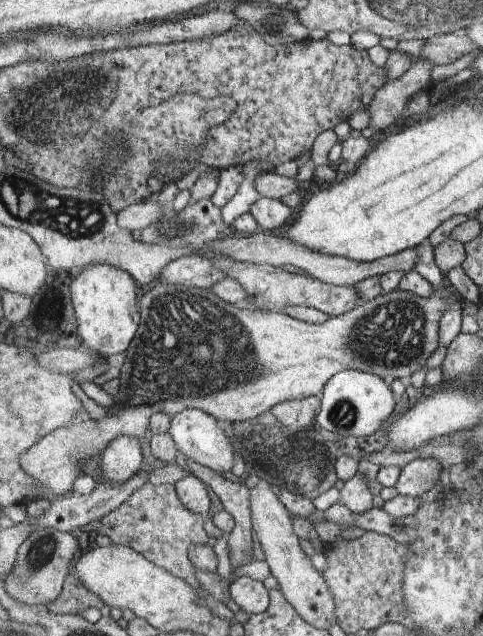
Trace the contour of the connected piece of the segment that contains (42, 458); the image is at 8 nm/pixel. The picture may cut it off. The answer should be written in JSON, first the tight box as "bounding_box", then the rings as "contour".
{"bounding_box":[20,282,460,498],"contour":[[[160,282],[160,284],[144,294],[140,300],[142,317],[141,325],[138,329],[137,337],[133,340],[133,343],[126,352],[126,359],[120,369],[120,376],[118,377],[120,382],[122,382],[120,385],[120,392],[114,396],[112,406],[106,408],[106,412],[108,413],[107,418],[95,421],[94,419],[87,419],[84,417],[79,421],[72,423],[70,426],[61,427],[60,429],[56,429],[54,432],[47,434],[41,441],[37,441],[36,444],[32,445],[26,452],[21,454],[20,462],[22,468],[36,483],[45,487],[48,493],[56,495],[56,498],[61,498],[62,496],[71,494],[70,490],[74,488],[76,478],[84,474],[83,466],[85,465],[85,462],[92,461],[94,457],[102,454],[116,437],[126,435],[136,437],[139,440],[144,437],[146,428],[149,428],[151,417],[154,413],[167,412],[172,416],[175,416],[186,409],[202,409],[207,413],[214,415],[218,420],[229,420],[236,424],[248,422],[249,420],[256,418],[256,416],[260,416],[260,414],[272,410],[277,404],[286,401],[297,401],[301,398],[306,398],[306,396],[321,395],[329,381],[336,376],[336,374],[341,374],[346,370],[370,372],[370,374],[380,376],[388,384],[392,384],[396,379],[406,382],[414,372],[418,370],[424,370],[426,372],[426,360],[428,360],[440,346],[439,327],[441,326],[442,316],[448,312],[450,304],[459,299],[460,296],[451,286],[446,288],[446,290],[435,290],[430,298],[422,298],[414,292],[398,289],[390,293],[383,293],[373,300],[362,301],[357,308],[350,310],[350,312],[343,313],[338,317],[331,317],[330,320],[324,322],[324,324],[318,325],[297,320],[296,318],[292,318],[292,316],[288,316],[288,314],[276,311],[236,308],[236,306],[231,305],[229,302],[223,301],[210,289],[167,285],[166,283]]]}

